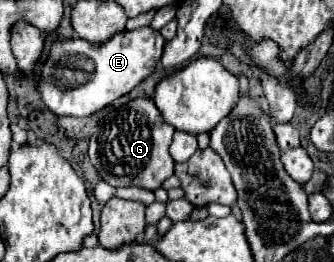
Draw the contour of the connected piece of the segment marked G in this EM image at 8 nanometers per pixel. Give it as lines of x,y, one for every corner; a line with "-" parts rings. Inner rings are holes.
137,98
111,110
99,120
97,132
89,140
89,160
99,172
101,180
121,188
139,186
145,190
157,190
161,184
173,176
173,158
169,154
171,138
175,128
165,124
153,100

